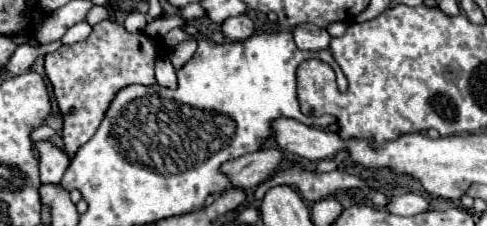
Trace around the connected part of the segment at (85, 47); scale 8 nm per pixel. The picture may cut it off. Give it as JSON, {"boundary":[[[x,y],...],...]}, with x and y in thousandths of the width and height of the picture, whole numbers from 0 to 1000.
{"boundary":[[[216,84],[191,111],[191,137],[175,181],[129,199],[113,235],[92,243],[92,323],[109,376],[109,412],[129,509],[125,615],[133,633],[133,677],[142,704],[170,633],[191,606],[228,438],[248,385],[269,367],[318,367],[314,270],[322,226],[326,199],[306,155],[265,146],[253,111]]]}

